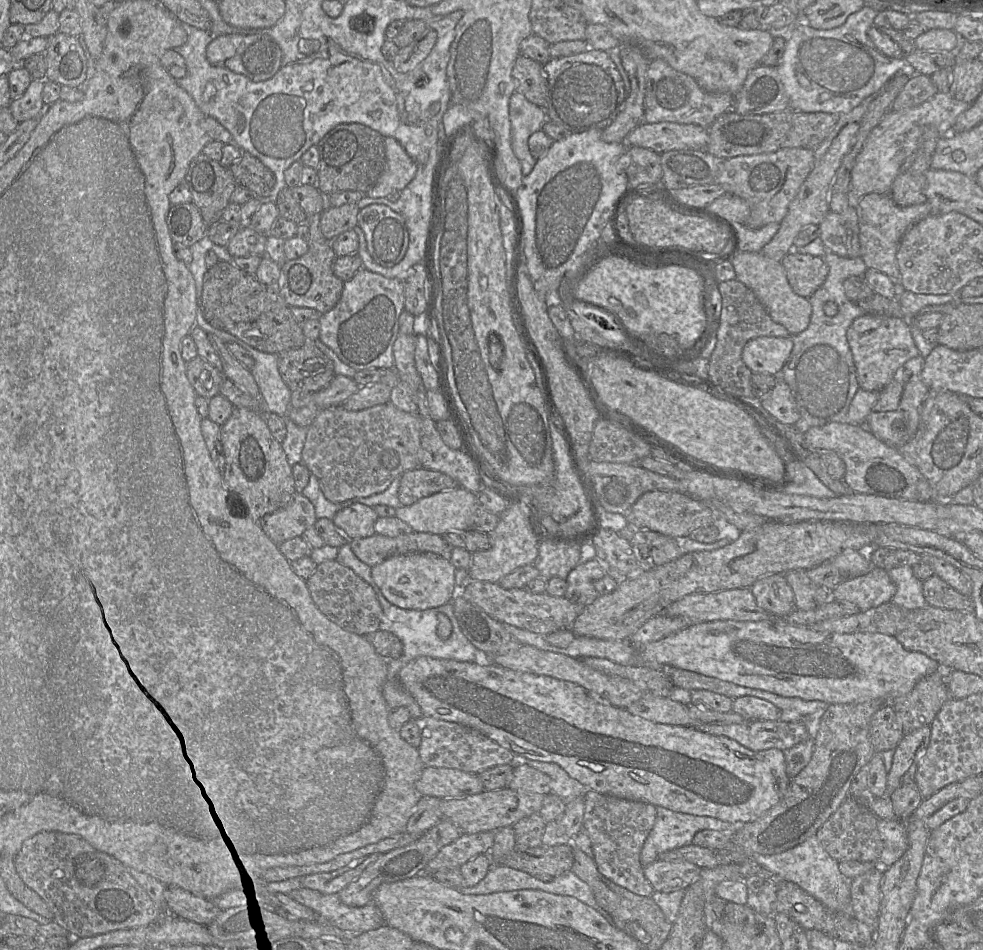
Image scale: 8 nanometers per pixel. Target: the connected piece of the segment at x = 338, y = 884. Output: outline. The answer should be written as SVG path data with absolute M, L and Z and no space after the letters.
M383 852L370 854L335 871L307 874L301 877L302 886L324 894L338 893L357 879L382 854Z

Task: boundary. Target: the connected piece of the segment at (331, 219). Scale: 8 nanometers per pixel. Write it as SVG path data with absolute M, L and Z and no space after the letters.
M357 203L339 207L326 206L320 216L321 233L327 240L332 241L341 233L353 230L357 225L359 211Z

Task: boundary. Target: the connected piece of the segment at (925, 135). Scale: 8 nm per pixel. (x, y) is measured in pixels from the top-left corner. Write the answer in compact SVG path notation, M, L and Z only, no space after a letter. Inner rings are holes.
M934 126L923 128L917 150L912 155L911 165L900 172L892 184L890 195L898 206L906 207L927 202L927 173L932 169L932 156L941 137L942 134Z

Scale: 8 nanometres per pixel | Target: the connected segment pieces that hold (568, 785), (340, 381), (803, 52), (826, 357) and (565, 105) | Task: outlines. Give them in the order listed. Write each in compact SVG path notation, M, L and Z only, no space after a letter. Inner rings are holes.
M513 755L509 763L513 768L527 764L550 777L551 793L558 796L565 803L575 798L583 798L588 790L577 780L571 778L560 766L552 762L541 762Z
M336 375L330 384L317 392L291 392L291 408L302 408L305 406L325 409L336 407L356 393L360 386L343 375Z
M864 6L850 14L846 21L832 29L815 29L803 20L787 33L785 50L777 64L778 73L789 98L789 109L815 113L842 115L858 106L866 97L878 93L895 75L907 70L906 59L890 58L882 54L868 36L877 11Z
M820 236L805 246L795 248L793 245L788 253L823 257L829 267L825 282L808 298L812 306L809 325L799 334L792 335L793 349L780 372L780 377L790 387L800 413L800 419L794 425L802 427L804 433L810 427L846 422L849 405L860 388L846 334L852 322L864 315L865 311L857 302L848 299L843 283L850 276L864 276L868 267L860 257L841 257L826 250ZM827 301L837 304L835 316L824 313L823 305Z
M589 48L579 54L550 58L543 65L543 73L548 81L547 120L561 125L568 133L606 128L627 98L621 75L606 51Z

